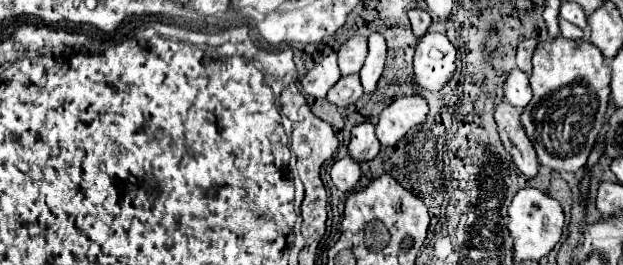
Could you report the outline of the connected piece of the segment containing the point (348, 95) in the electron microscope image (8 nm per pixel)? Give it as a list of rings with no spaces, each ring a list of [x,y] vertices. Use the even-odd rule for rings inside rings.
[[[358,75],[342,77],[326,95],[326,99],[330,103],[334,103],[336,107],[348,107],[348,105],[356,103],[360,97],[362,97],[362,87],[360,87]]]

